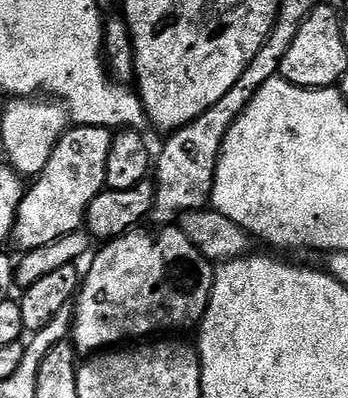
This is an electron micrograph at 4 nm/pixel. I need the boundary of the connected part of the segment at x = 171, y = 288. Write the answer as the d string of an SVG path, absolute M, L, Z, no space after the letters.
M179 226L144 230L119 235L91 256L92 264L83 272L72 316L70 342L81 356L91 357L117 345L144 341L147 335L159 331L195 328L204 318L216 280L213 263L198 253Z

